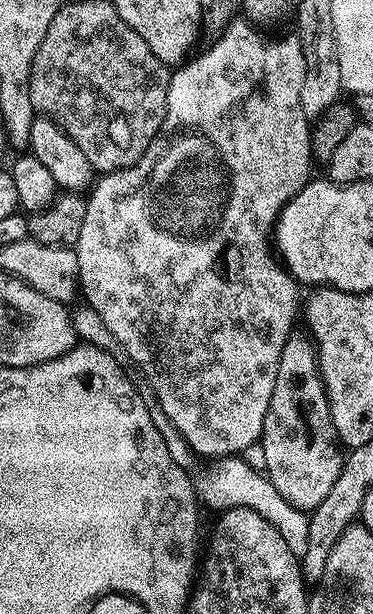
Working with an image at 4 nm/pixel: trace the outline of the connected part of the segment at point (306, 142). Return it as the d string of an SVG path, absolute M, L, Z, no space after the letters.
M236 17L226 32L222 32L220 39L207 47L209 50L205 54L197 53L191 60L171 71L168 79L168 107L164 117L164 130L167 132L155 138L132 166L100 174L95 179L86 198L86 220L82 220L82 233L74 247L80 273L78 290L82 296L84 293L83 301L98 312L99 319L114 334L115 340L129 352L132 366L144 373L148 381L147 389L157 393L163 411L181 433L189 449L194 455L207 460L240 456L251 445L259 443L264 417L270 408L270 396L274 396L274 380L278 380L278 360L286 340L294 332L292 321L296 316L298 318L298 284L274 259L270 251L270 235L276 225L276 217L284 205L310 181L311 174L308 173L314 167L310 122L303 115L299 103L302 82L306 79L306 61L302 44L295 33L289 32L285 38L271 38L256 26L259 25L253 24L247 17Z

